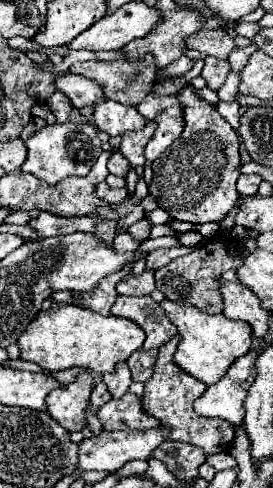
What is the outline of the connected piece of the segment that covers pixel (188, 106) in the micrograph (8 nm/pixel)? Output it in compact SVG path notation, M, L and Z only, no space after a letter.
M185 84L175 96L183 108L185 128L181 136L153 162L149 194L153 194L159 206L175 220L191 224L219 222L239 198L235 188L241 166L237 132L225 122L213 104L205 102L195 92L191 84Z

